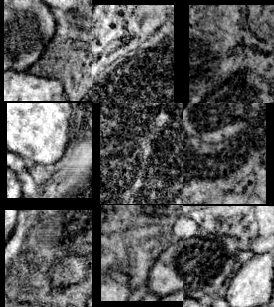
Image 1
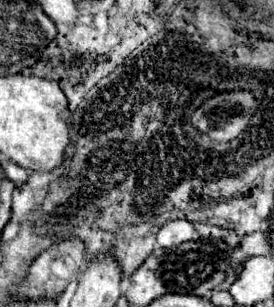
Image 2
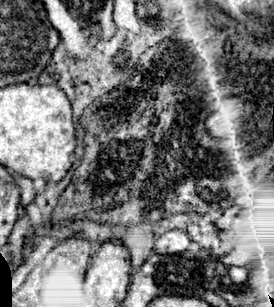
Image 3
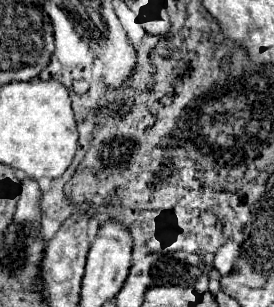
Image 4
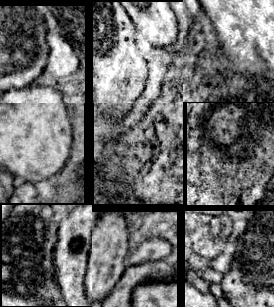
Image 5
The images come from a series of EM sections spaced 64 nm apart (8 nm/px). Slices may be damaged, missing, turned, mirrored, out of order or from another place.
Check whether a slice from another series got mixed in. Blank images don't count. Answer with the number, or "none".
none

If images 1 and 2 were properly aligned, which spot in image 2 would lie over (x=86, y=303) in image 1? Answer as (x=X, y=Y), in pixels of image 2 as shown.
(x=76, y=297)

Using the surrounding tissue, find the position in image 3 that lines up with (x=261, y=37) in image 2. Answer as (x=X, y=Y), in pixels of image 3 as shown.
(x=256, y=30)

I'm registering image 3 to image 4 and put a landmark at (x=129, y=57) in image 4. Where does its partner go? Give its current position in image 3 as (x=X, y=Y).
(x=130, y=62)

